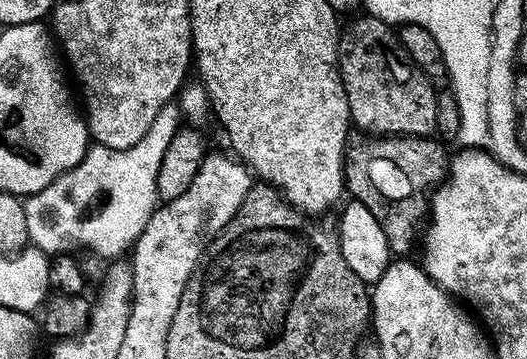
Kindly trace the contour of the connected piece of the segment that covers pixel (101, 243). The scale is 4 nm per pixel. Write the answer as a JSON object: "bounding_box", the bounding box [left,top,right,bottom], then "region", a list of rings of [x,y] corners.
{"bounding_box":[23,102,180,260],"region":[[[169,102],[163,106],[161,113],[157,113],[157,117],[153,117],[153,125],[149,125],[149,133],[145,133],[145,137],[141,137],[137,145],[129,149],[88,146],[85,157],[81,157],[76,167],[70,167],[52,183],[45,185],[45,189],[23,199],[28,240],[44,253],[67,253],[75,249],[71,247],[84,247],[87,253],[100,260],[118,260],[122,256],[119,254],[123,250],[124,254],[128,247],[138,239],[160,202],[157,191],[158,170],[165,149],[168,149],[170,141],[180,128],[179,108],[174,102]]]}

